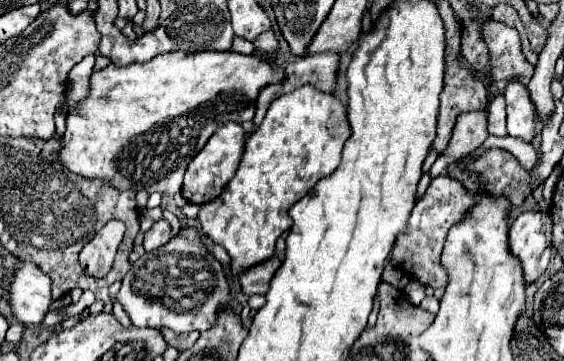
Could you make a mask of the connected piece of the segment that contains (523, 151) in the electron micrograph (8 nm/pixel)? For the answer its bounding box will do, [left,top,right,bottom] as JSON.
[479,136,537,170]

